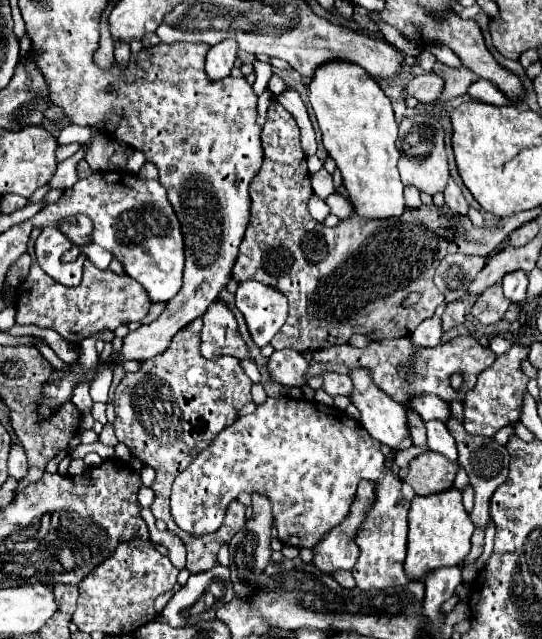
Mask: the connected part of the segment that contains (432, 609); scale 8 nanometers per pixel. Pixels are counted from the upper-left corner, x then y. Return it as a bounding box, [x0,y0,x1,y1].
[425,567,461,619]

